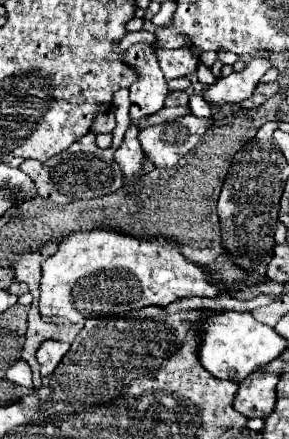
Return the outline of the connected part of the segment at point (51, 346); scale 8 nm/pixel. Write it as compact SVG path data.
M46 340L38 348L38 364L40 364L42 376L52 374L52 370L58 366L58 362L68 352L68 348L70 348L68 342L56 342L56 340Z

